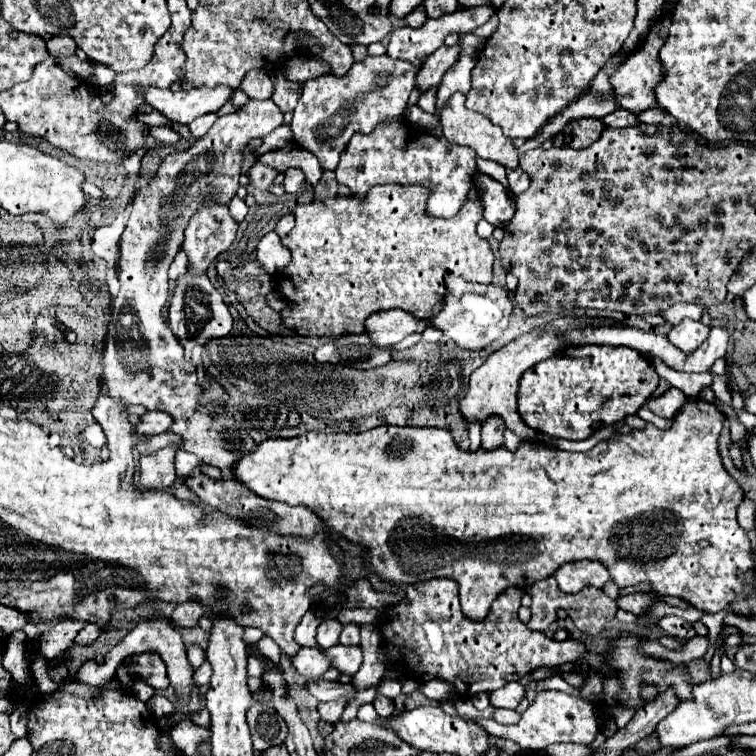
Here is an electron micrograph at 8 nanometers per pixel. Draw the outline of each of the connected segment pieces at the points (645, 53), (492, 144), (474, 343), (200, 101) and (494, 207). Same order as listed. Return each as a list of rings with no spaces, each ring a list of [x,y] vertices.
[[[663,16],[661,20],[657,20],[657,24],[653,24],[651,34],[647,36],[647,46],[639,46],[611,76],[609,76],[609,84],[613,88],[613,100],[617,104],[617,108],[623,108],[627,112],[639,114],[647,108],[651,108],[655,104],[655,96],[653,96],[653,88],[657,86],[657,80],[661,80],[661,64],[657,64],[657,56],[661,46],[665,44],[665,36],[669,34],[669,16]]]
[[[457,92],[455,96],[451,96],[445,104],[445,108],[439,114],[439,122],[443,128],[443,136],[449,142],[461,144],[461,146],[469,146],[477,152],[477,156],[487,158],[487,160],[495,160],[499,164],[503,164],[505,168],[517,168],[519,166],[519,156],[517,156],[517,148],[511,144],[509,138],[505,138],[505,134],[501,132],[499,126],[495,126],[487,116],[477,114],[473,110],[465,108],[465,96],[461,92]]]
[[[459,282],[445,298],[441,312],[437,312],[437,316],[431,316],[429,320],[433,328],[441,330],[443,336],[455,340],[461,348],[481,350],[507,328],[513,307],[513,300],[506,286]]]
[[[137,88],[137,94],[143,98],[145,104],[151,104],[153,110],[161,112],[165,118],[187,126],[197,116],[217,112],[231,98],[233,90],[231,88],[195,88],[193,92],[171,92],[171,90],[159,90],[159,88]]]
[[[475,172],[473,184],[485,204],[485,212],[483,212],[485,220],[489,224],[493,224],[495,228],[509,224],[509,220],[513,218],[513,212],[515,212],[515,204],[513,204],[515,196],[507,188],[503,188],[497,180],[493,180],[491,176],[481,174],[481,172]]]

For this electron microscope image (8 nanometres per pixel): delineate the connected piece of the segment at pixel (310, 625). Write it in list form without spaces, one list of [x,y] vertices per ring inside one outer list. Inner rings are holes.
[[[311,608],[311,610],[303,616],[301,624],[299,624],[297,630],[295,630],[295,642],[297,642],[299,646],[309,646],[309,648],[319,648],[319,650],[323,650],[323,648],[317,644],[317,640],[315,640],[319,620],[321,620],[321,616],[319,616],[319,612],[317,612],[315,608]]]

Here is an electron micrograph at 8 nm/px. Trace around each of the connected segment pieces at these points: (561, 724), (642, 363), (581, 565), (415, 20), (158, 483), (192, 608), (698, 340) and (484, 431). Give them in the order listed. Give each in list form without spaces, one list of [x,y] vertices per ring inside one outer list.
[[[589,672],[587,684],[581,688],[581,696],[569,696],[559,690],[539,692],[533,700],[533,704],[523,712],[521,722],[515,725],[502,725],[493,719],[477,719],[474,722],[482,726],[490,735],[517,742],[521,748],[531,750],[545,750],[547,746],[555,742],[573,742],[573,744],[591,744],[593,738],[601,730],[601,720],[597,716],[595,704],[589,702],[589,698],[599,696],[603,692],[603,676]]]
[[[573,346],[553,360],[545,360],[521,376],[517,410],[521,420],[547,436],[585,440],[595,430],[635,414],[659,384],[653,360],[625,346]]]
[[[569,562],[555,572],[555,580],[563,592],[579,592],[587,586],[603,588],[611,582],[611,574],[601,562]]]
[[[423,6],[415,8],[415,10],[405,18],[407,26],[411,26],[411,28],[421,28],[421,26],[425,24],[425,20],[427,20],[427,14],[425,14],[425,8],[423,8]]]
[[[165,446],[153,454],[141,456],[141,460],[139,460],[139,464],[141,464],[141,476],[139,476],[141,486],[147,490],[169,488],[177,480],[173,458],[175,458],[173,446]]]
[[[189,600],[185,604],[179,604],[173,614],[171,622],[175,628],[193,628],[199,624],[199,618],[203,616],[203,606],[199,600]]]
[[[685,318],[677,326],[673,326],[673,330],[669,332],[667,338],[671,344],[681,348],[683,352],[691,352],[693,348],[703,344],[703,340],[709,336],[709,332],[711,332],[711,326]]]
[[[491,416],[489,420],[485,420],[481,428],[481,448],[485,450],[499,448],[503,444],[503,430],[505,430],[505,424],[501,424],[497,416]]]

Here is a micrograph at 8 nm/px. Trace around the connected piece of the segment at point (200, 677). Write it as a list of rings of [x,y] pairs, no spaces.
[[[205,660],[205,662],[195,670],[193,678],[195,678],[197,684],[209,684],[209,678],[211,678],[211,666],[209,666],[207,660]]]

